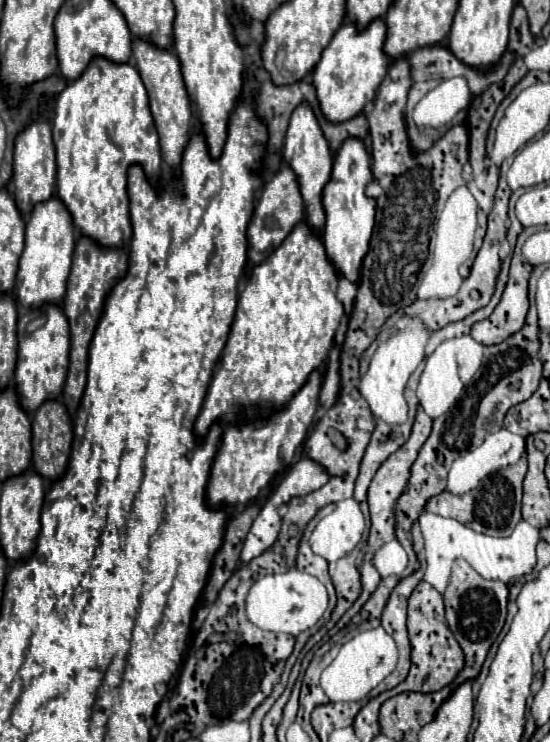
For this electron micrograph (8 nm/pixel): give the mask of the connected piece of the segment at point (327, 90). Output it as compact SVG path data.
M373 20L363 32L355 28L353 22L345 22L323 50L319 64L313 70L313 86L317 92L317 100L321 106L323 116L333 122L341 124L357 114L361 114L363 106L375 98L377 88L389 68L389 58L383 52L385 40L385 22Z

